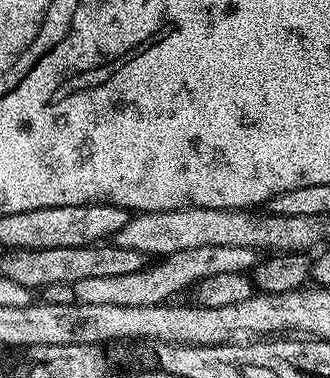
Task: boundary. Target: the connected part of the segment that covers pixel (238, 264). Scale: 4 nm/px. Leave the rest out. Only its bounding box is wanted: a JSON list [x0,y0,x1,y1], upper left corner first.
[73,245,259,305]

